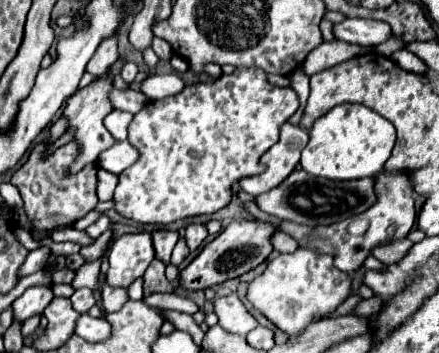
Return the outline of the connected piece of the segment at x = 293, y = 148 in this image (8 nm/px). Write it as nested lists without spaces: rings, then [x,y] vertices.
[[[285,122],[279,142],[271,146],[261,158],[261,164],[265,164],[265,172],[257,174],[255,178],[241,180],[241,188],[253,196],[277,188],[299,164],[299,154],[307,146],[307,142],[309,134],[303,128]]]

